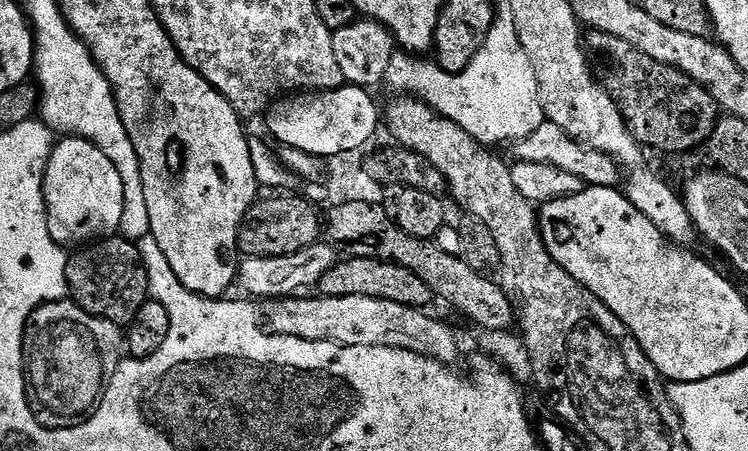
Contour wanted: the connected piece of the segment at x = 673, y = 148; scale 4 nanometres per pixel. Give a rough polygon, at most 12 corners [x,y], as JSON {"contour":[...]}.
{"contour":[[676,68],[607,84],[638,143],[663,154],[705,143],[712,96]]}

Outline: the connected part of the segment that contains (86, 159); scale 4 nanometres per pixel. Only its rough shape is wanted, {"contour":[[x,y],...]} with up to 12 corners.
{"contour":[[64,138],[44,171],[48,229],[84,246],[122,225],[114,162]]}

